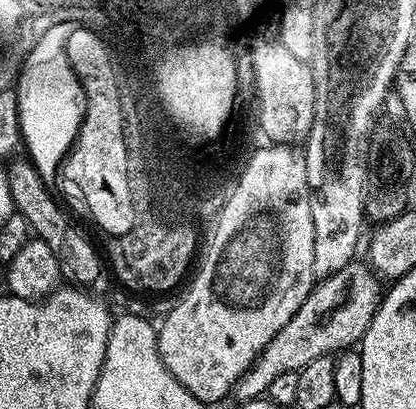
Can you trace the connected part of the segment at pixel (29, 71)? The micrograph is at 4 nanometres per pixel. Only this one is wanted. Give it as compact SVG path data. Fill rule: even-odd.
M59 22L56 26L49 27L43 35L38 35L34 51L22 71L21 85L18 87L20 90L17 109L22 130L22 145L31 153L31 162L36 166L32 167L44 180L51 180L54 174L56 177L60 173L65 159L74 147L75 139L79 137L79 127L83 124L83 90L73 68L67 63L66 53L61 52L67 45L67 35L72 29L72 23Z

